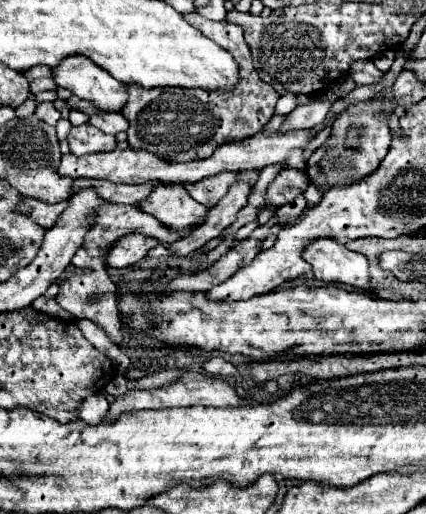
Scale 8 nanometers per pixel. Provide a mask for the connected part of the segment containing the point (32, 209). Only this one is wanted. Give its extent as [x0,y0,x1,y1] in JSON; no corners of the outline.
[16,197,68,229]

